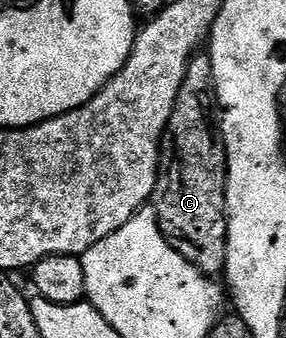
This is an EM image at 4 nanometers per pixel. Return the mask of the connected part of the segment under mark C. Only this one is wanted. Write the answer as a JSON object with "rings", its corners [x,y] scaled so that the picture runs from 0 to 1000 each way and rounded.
{"rings":[[[692,157],[654,192],[626,287],[612,287],[612,322],[598,358],[563,411],[563,500],[549,512],[542,609],[563,651],[563,686],[629,754],[696,793],[717,814],[759,820],[787,799],[794,713],[801,710],[801,642],[794,559],[801,556],[801,482],[787,470],[787,414],[773,405],[766,308],[752,266],[745,183],[727,160]]]}

